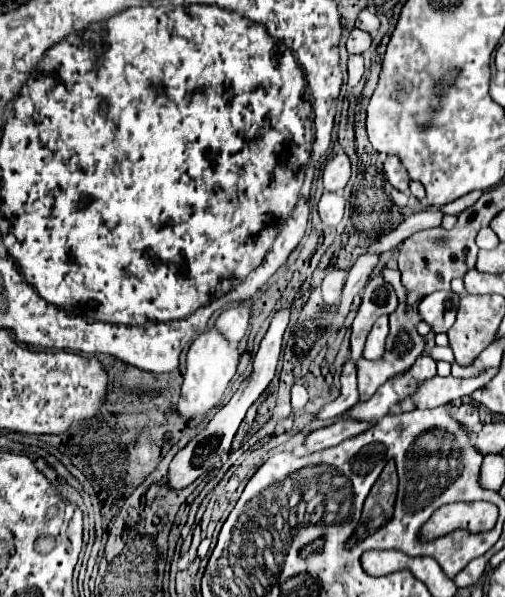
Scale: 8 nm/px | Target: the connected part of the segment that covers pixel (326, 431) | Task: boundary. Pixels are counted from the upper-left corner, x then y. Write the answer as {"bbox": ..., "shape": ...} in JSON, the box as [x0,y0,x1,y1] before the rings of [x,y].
{"bbox":[305,419,373,453],"shape":[[[339,419],[339,421],[331,423],[323,429],[317,429],[313,433],[309,433],[307,439],[305,439],[305,447],[307,447],[309,453],[321,451],[321,449],[327,449],[327,447],[335,447],[341,441],[363,433],[371,425],[373,423],[349,423],[349,419]]]}

